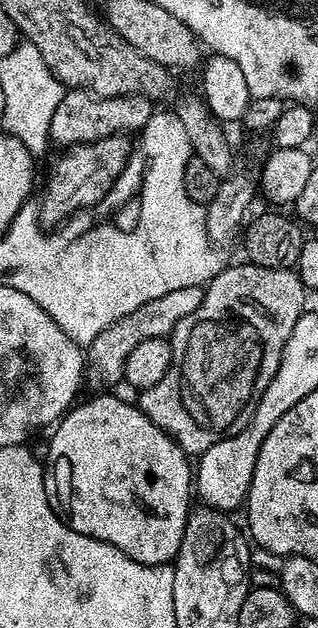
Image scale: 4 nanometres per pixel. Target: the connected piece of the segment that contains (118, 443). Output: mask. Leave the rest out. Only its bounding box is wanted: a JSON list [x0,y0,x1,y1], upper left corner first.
[43,394,191,564]

